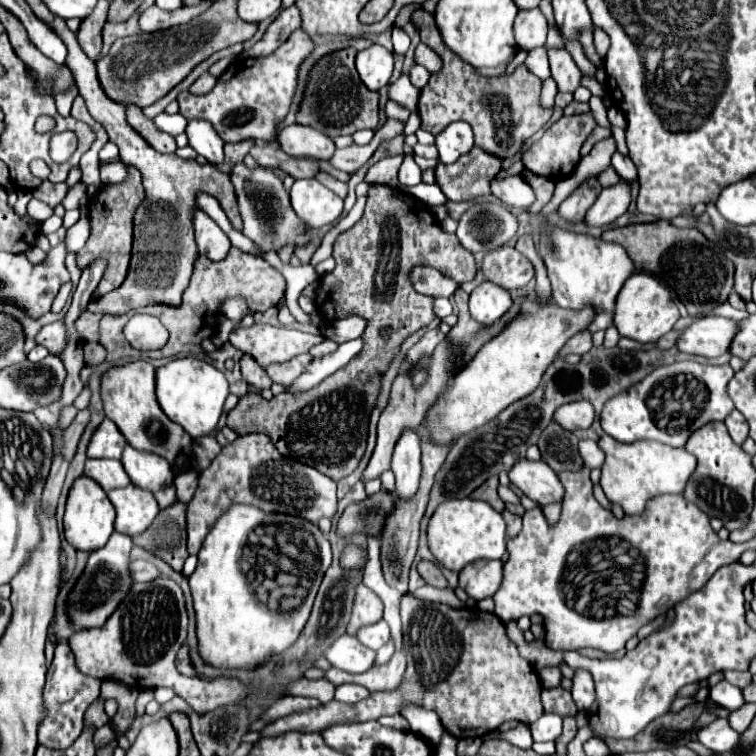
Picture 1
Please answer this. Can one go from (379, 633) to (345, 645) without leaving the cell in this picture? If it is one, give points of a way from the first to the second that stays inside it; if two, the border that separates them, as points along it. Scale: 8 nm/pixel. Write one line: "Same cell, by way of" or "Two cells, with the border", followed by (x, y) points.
Two cells, with the border (356, 637), (365, 647), (371, 648), (373, 651), (376, 652)

